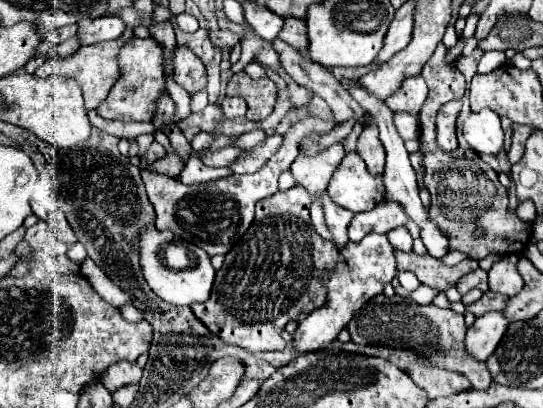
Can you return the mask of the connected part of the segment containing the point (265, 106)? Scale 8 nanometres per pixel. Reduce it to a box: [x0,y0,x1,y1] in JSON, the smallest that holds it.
[226,71,278,121]

